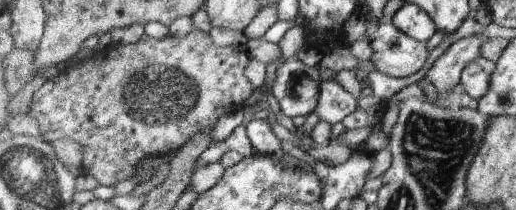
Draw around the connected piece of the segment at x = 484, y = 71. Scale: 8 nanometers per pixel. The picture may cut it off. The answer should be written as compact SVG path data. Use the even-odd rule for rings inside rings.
M482 56L470 61L461 73L461 91L479 101L489 89L490 77L494 74L494 69L496 69L496 62Z

